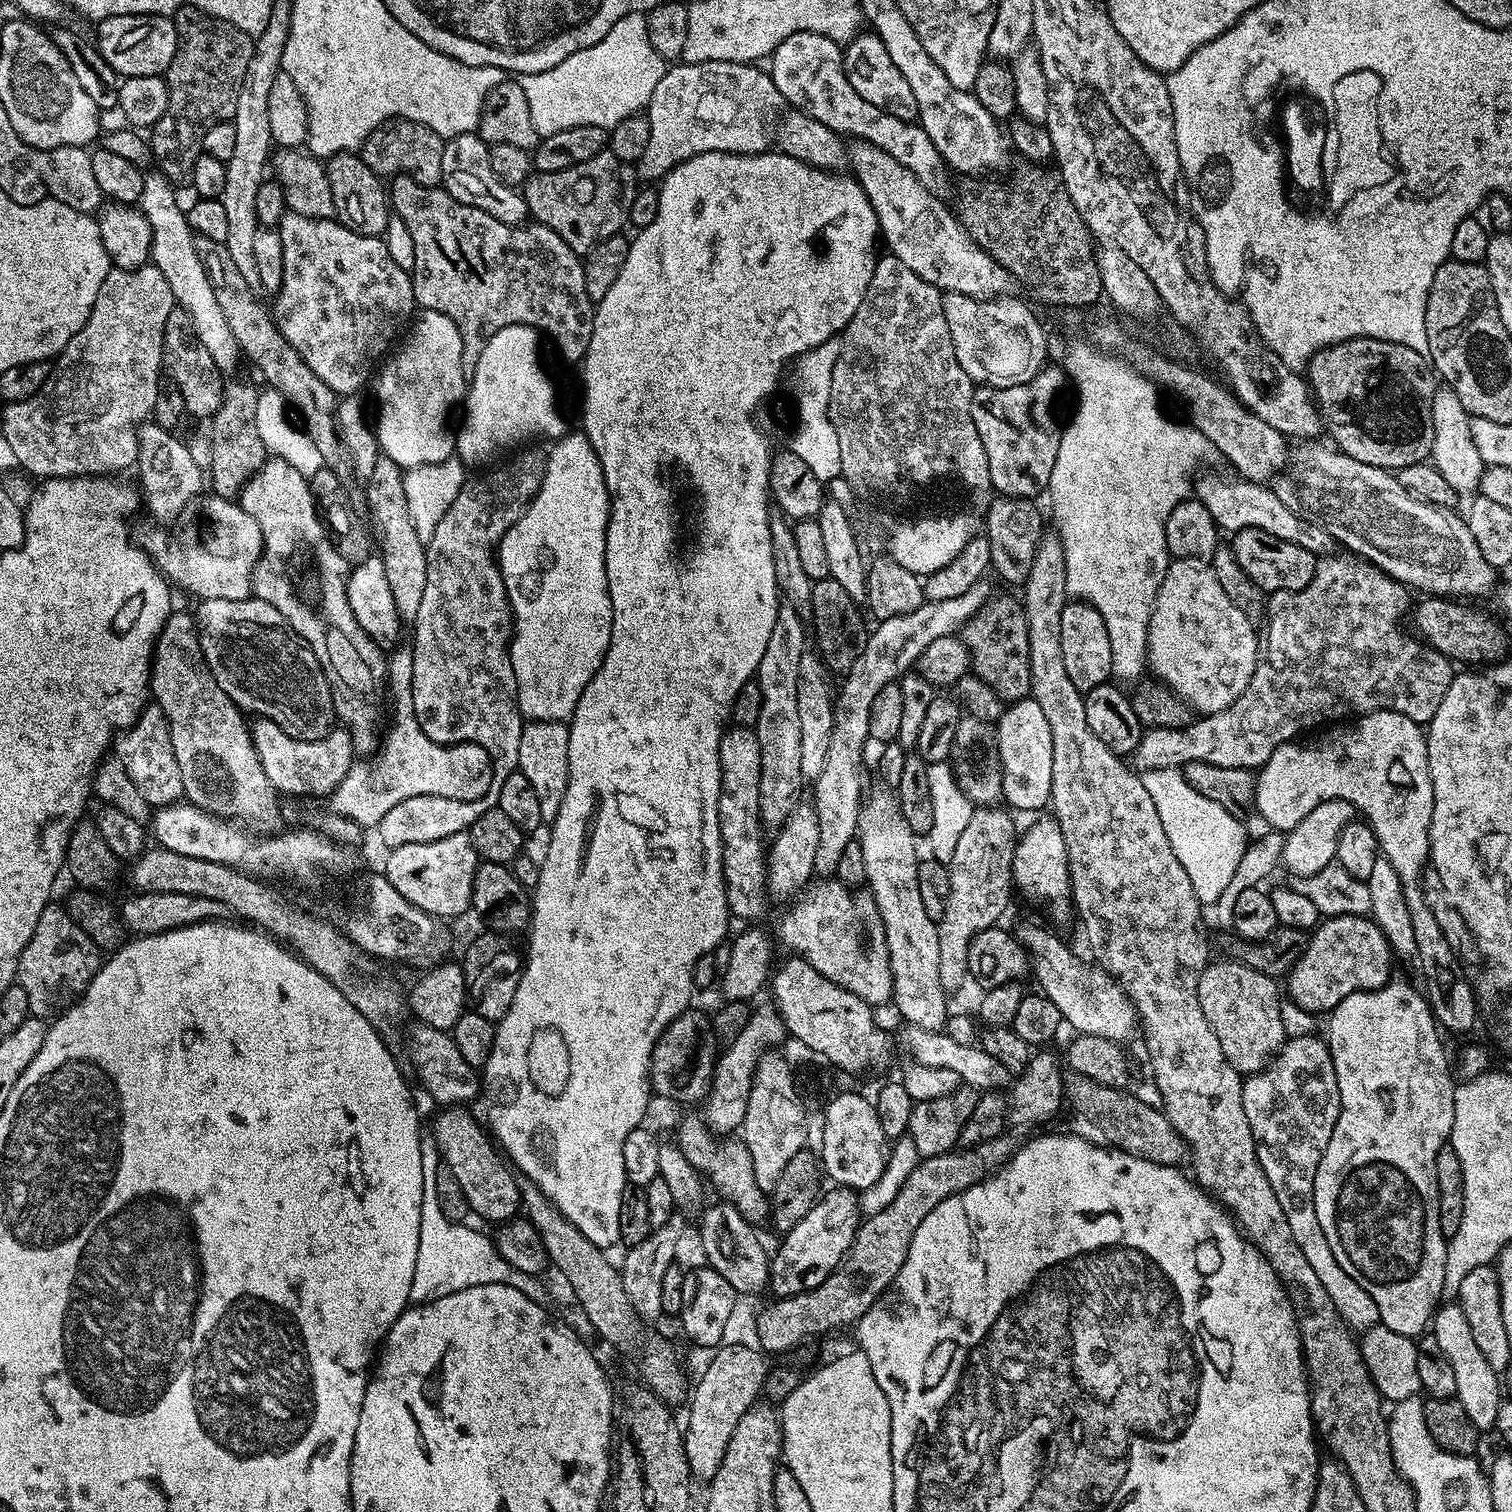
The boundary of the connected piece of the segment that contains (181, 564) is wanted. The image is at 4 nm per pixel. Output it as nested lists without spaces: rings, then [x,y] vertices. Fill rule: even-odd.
[[[215,494],[209,497],[208,516],[216,523],[216,536],[220,539],[217,548],[207,548],[196,536],[179,540],[168,532],[150,533],[142,540],[142,547],[169,585],[181,584],[200,600],[247,600],[252,596],[252,571],[264,549],[264,535],[258,530],[258,522],[235,499]]]

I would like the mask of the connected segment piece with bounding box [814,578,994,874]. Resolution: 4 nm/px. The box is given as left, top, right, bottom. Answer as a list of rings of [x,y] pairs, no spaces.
[[[984,578],[979,580],[976,585],[971,586],[970,590],[966,591],[966,594],[959,595],[958,598],[927,601],[910,613],[898,614],[897,617],[881,620],[875,625],[877,628],[873,627],[869,631],[866,650],[862,650],[858,662],[854,662],[854,666],[850,666],[850,670],[843,677],[844,685],[841,686],[840,690],[838,688],[838,695],[834,700],[836,721],[834,722],[834,730],[830,734],[830,751],[826,754],[826,766],[822,766],[822,774],[814,782],[814,788],[816,788],[814,807],[818,814],[817,873],[835,873],[838,862],[842,858],[842,850],[846,850],[848,843],[857,839],[856,827],[858,826],[858,814],[862,803],[860,755],[864,752],[864,743],[869,743],[870,740],[868,735],[870,705],[874,703],[874,697],[878,695],[878,690],[882,690],[882,686],[887,684],[897,683],[900,677],[911,669],[908,667],[911,664],[913,667],[919,661],[922,650],[926,650],[926,646],[930,646],[930,642],[935,642],[938,638],[957,635],[963,629],[964,623],[983,606],[985,600],[993,595],[994,589],[987,582],[988,580]]]

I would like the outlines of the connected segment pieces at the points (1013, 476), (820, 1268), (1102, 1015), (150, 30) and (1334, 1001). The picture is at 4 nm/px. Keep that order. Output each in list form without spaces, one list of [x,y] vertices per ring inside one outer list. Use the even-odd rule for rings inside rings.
[[[1049,363],[1045,366],[1036,377],[1030,382],[1026,382],[1022,386],[1006,386],[1005,388],[990,388],[980,386],[973,391],[972,394],[972,417],[974,418],[974,426],[978,430],[978,438],[982,438],[982,450],[986,450],[986,462],[990,462],[990,482],[993,489],[999,495],[1013,496],[1014,498],[1022,498],[1023,500],[1032,500],[1036,498],[1039,492],[1043,493],[1047,489],[1050,482],[1050,474],[1054,474],[1054,458],[1058,458],[1058,442],[1060,441],[1060,433],[1062,431],[1061,421],[1056,421],[1056,416],[1052,413],[1052,403],[1056,400],[1056,395],[1063,390],[1064,384],[1066,388],[1066,372],[1059,363]]]
[[[839,1186],[829,1187],[829,1192],[826,1191],[817,1199],[816,1203],[809,1210],[809,1213],[806,1214],[804,1218],[793,1229],[790,1229],[789,1232],[783,1233],[782,1239],[784,1240],[780,1244],[780,1249],[775,1253],[774,1251],[770,1256],[770,1263],[768,1266],[768,1282],[767,1287],[769,1289],[772,1288],[772,1296],[776,1298],[783,1298],[785,1296],[797,1296],[798,1294],[802,1294],[806,1290],[814,1290],[814,1286],[818,1286],[822,1282],[826,1282],[826,1278],[830,1278],[830,1274],[834,1269],[838,1267],[844,1260],[844,1255],[848,1253],[850,1250],[850,1246],[854,1242],[854,1238],[856,1237],[856,1231],[859,1230],[860,1225],[862,1223],[862,1213],[860,1211],[860,1201],[858,1199],[857,1193],[850,1188],[842,1188]]]
[[[1024,924],[1020,929],[1015,929],[1014,935],[1024,949],[1028,951],[1030,966],[1036,972],[1036,980],[1040,983],[1039,991],[1064,1015],[1064,1024],[1072,1027],[1073,1033],[1098,1034],[1098,1038],[1110,1038],[1111,1040],[1125,1042],[1132,1036],[1132,1031],[1137,1031],[1138,1017],[1132,1000],[1126,994],[1124,987],[1104,968],[1087,959],[1079,960],[1074,953],[1068,949],[1068,944],[1060,936],[1055,936],[1048,928],[1040,924]]]
[[[107,16],[95,28],[96,49],[120,78],[164,76],[178,50],[176,22],[167,16]]]
[[[1330,916],[1321,919],[1314,931],[1309,935],[1308,945],[1298,958],[1298,962],[1292,967],[1292,971],[1286,977],[1286,996],[1293,1000],[1300,1008],[1308,1012],[1331,1012],[1342,998],[1346,998],[1355,992],[1372,992],[1375,988],[1386,986],[1393,979],[1392,962],[1394,953],[1388,938],[1383,930],[1368,916]]]

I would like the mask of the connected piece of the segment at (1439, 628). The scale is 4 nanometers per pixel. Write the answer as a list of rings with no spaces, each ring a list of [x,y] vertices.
[[[1433,595],[1421,600],[1424,601],[1417,606],[1412,620],[1416,623],[1415,631],[1419,639],[1428,647],[1453,661],[1461,660],[1464,666],[1484,666],[1489,662],[1499,662],[1509,655],[1509,629],[1495,615],[1492,617],[1490,613],[1475,608],[1472,602],[1457,602],[1452,598]]]

